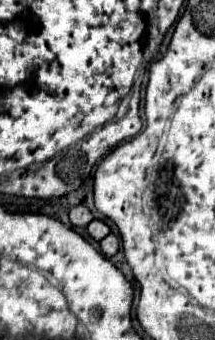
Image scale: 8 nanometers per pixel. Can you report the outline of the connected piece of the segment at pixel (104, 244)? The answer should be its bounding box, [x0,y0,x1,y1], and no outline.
[100,233,120,257]

